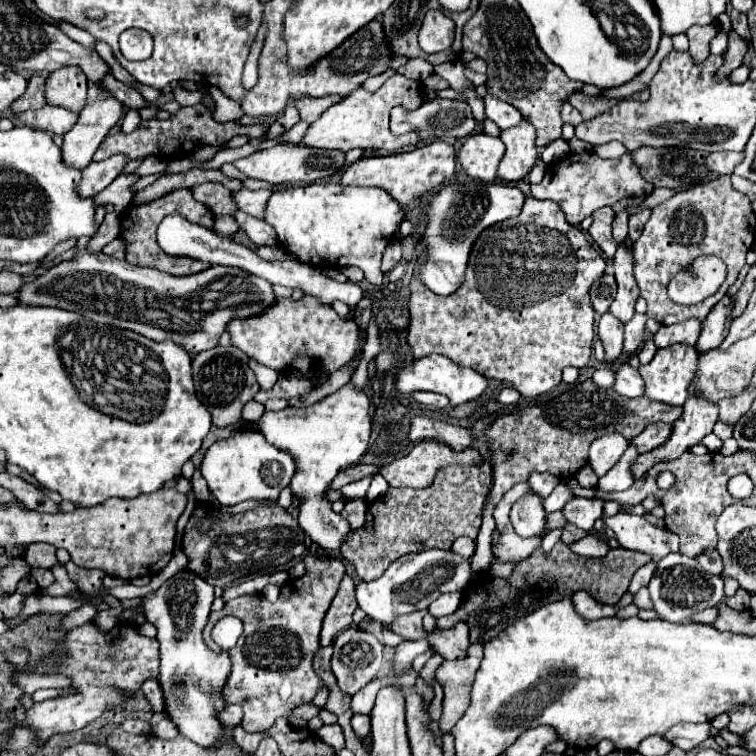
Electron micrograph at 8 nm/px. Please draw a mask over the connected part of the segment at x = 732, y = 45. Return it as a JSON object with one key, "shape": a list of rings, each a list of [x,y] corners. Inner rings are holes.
{"shape":[[[729,32],[727,36],[729,36],[729,46],[725,52],[725,66],[721,68],[719,74],[729,74],[735,68],[739,68],[747,54],[747,42],[737,32]]]}

